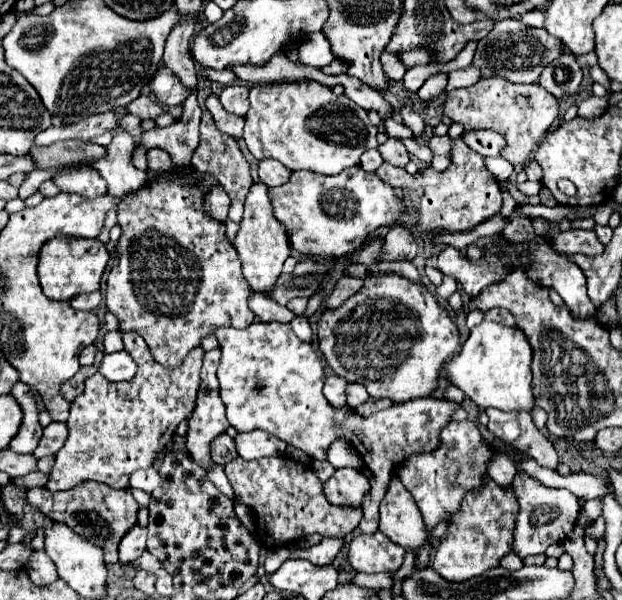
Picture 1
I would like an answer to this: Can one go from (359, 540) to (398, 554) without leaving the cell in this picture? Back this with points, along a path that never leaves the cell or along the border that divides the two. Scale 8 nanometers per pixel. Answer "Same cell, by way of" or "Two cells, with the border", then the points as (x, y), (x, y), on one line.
Same cell, by way of (359, 542), (391, 566)

